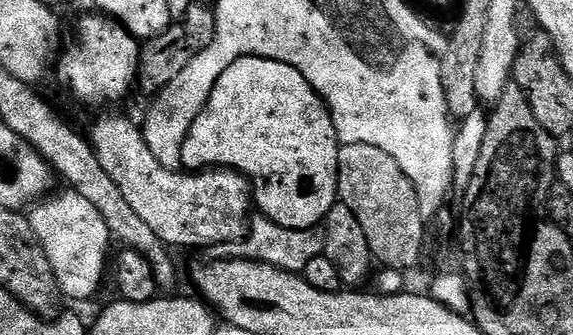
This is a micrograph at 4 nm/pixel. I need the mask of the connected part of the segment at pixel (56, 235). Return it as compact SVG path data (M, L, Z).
M73 192L65 193L55 193L39 201L29 211L28 217L37 245L41 246L43 254L50 261L50 267L54 269L59 291L65 297L67 294L82 302L93 296L102 280L102 272L105 268L107 271L106 253L112 247L112 239L108 224L104 224L104 216L100 216L100 212L96 212L96 208L92 208L92 204L84 200L84 196Z

